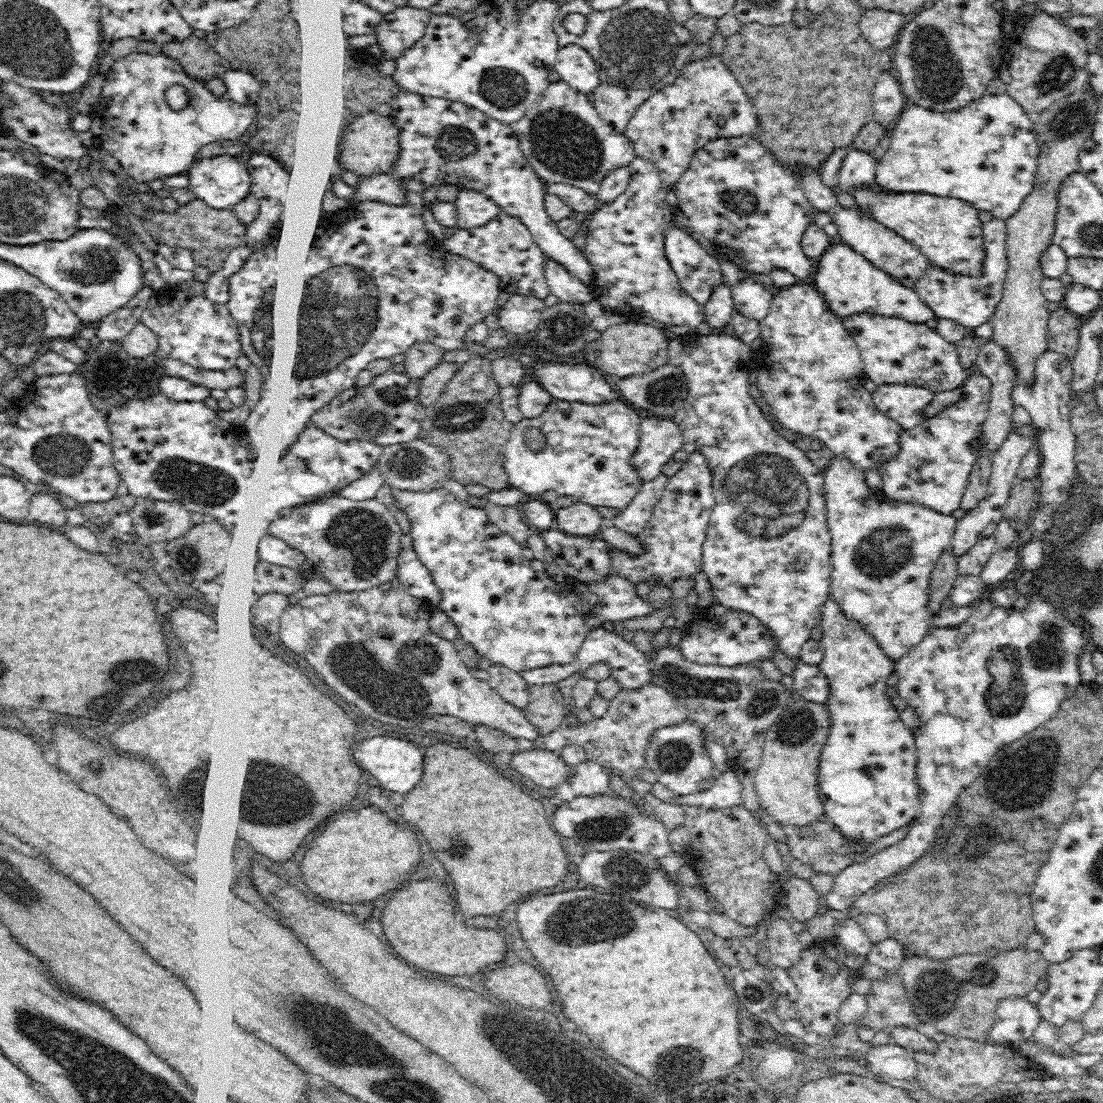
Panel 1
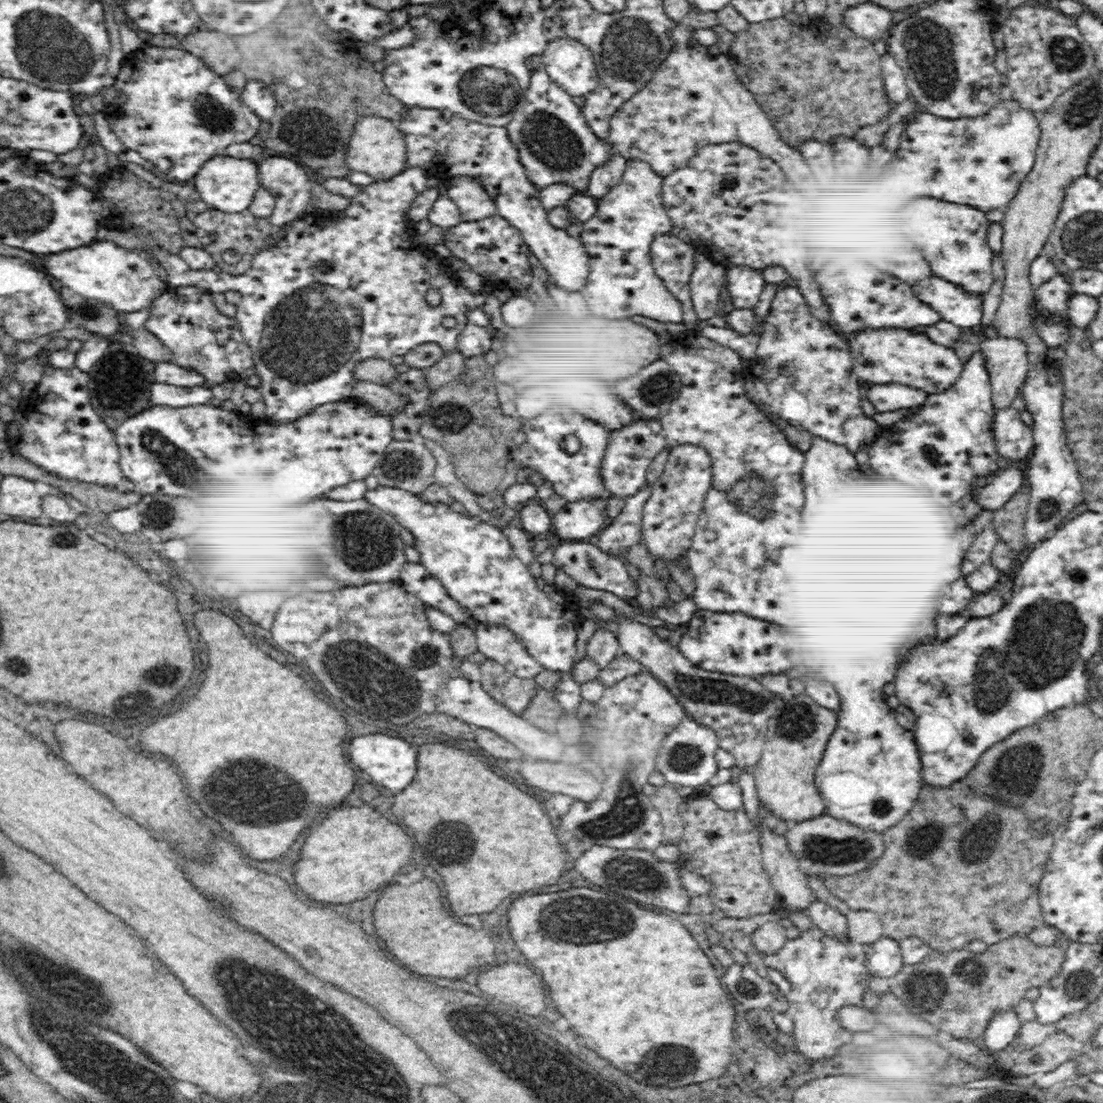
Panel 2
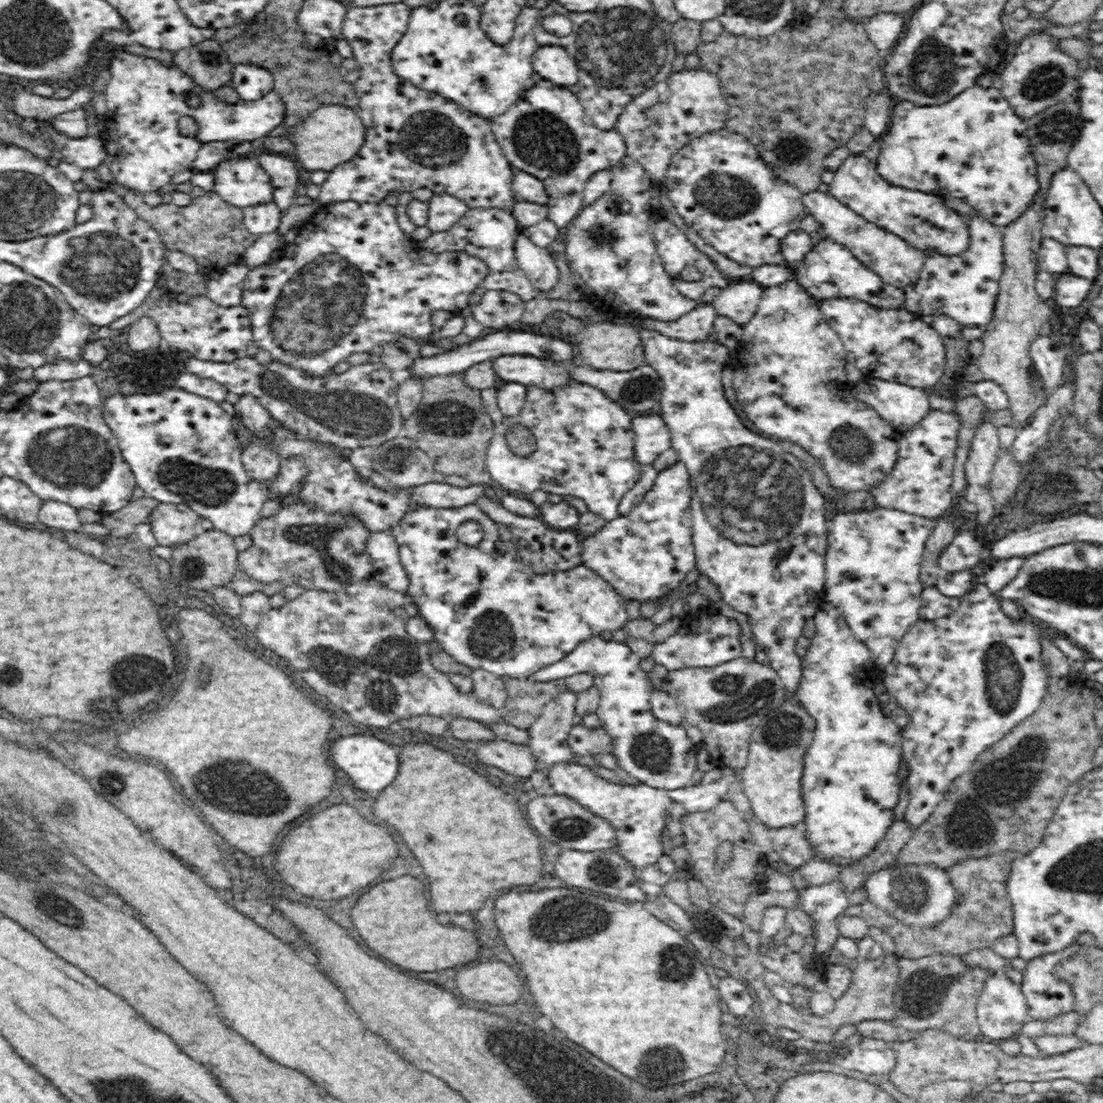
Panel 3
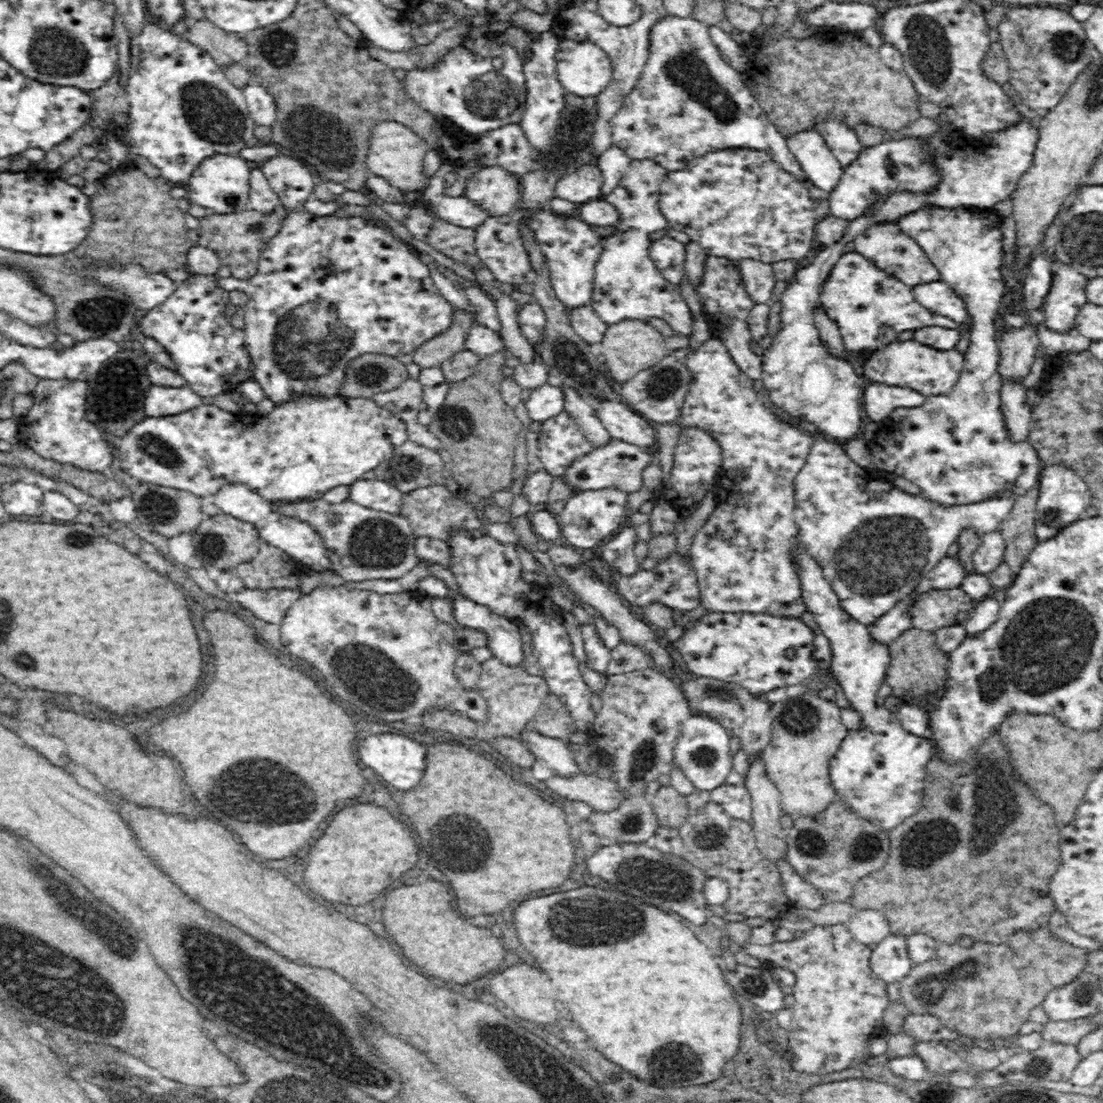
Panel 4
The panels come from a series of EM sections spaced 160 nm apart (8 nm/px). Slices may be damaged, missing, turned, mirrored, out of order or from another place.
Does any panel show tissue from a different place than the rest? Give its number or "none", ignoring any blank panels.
none

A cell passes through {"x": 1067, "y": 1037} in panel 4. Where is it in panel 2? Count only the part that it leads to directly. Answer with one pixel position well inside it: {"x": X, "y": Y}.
{"x": 1083, "y": 1026}

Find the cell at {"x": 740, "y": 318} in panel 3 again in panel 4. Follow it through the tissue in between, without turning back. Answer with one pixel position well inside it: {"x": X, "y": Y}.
{"x": 759, "y": 277}

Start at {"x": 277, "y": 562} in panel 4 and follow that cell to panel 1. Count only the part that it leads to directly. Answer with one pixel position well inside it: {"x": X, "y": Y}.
{"x": 267, "y": 578}

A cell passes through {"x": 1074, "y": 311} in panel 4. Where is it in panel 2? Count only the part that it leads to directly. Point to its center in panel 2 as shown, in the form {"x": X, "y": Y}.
{"x": 1056, "y": 297}

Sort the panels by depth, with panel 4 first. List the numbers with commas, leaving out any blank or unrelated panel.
4, 2, 1, 3

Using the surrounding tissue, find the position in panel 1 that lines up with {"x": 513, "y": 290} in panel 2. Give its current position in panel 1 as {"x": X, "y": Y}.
{"x": 527, "y": 292}

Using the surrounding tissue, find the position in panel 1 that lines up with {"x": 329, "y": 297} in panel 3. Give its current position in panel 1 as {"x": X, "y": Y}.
{"x": 341, "y": 298}

